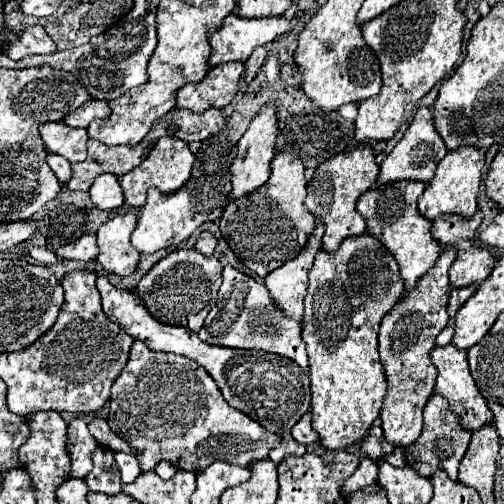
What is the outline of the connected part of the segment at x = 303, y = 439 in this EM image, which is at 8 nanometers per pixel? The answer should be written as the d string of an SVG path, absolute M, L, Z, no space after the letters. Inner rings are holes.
M304 413L304 417L300 417L300 421L292 427L292 437L302 443L302 445L310 445L310 443L316 443L318 441L318 433L312 429L310 425L312 421L312 415L310 413Z

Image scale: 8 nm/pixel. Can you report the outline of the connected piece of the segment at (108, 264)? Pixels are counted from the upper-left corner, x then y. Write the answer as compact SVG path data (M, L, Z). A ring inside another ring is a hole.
M132 213L114 215L110 221L100 225L100 229L98 229L98 249L100 249L100 253L96 255L94 263L100 265L108 275L128 277L136 269L140 253L130 245L130 235L132 235L134 227L136 227L136 215L132 215Z

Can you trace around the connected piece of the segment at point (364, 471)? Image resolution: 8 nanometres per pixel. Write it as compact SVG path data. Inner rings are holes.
M362 459L358 469L354 471L354 475L348 477L348 481L344 481L344 497L350 497L354 491L360 491L368 485L372 485L378 479L378 467L372 459Z

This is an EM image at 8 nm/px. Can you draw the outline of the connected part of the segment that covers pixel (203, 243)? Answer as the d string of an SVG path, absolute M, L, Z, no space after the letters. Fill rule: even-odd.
M204 231L204 233L198 237L196 245L194 245L194 249L200 251L202 255L212 255L214 247L216 247L216 237L214 237L212 233L208 233L208 231Z

